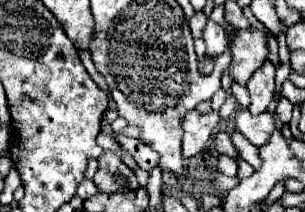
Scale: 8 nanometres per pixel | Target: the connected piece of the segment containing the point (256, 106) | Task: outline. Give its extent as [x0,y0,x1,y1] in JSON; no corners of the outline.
[248,61,276,113]

